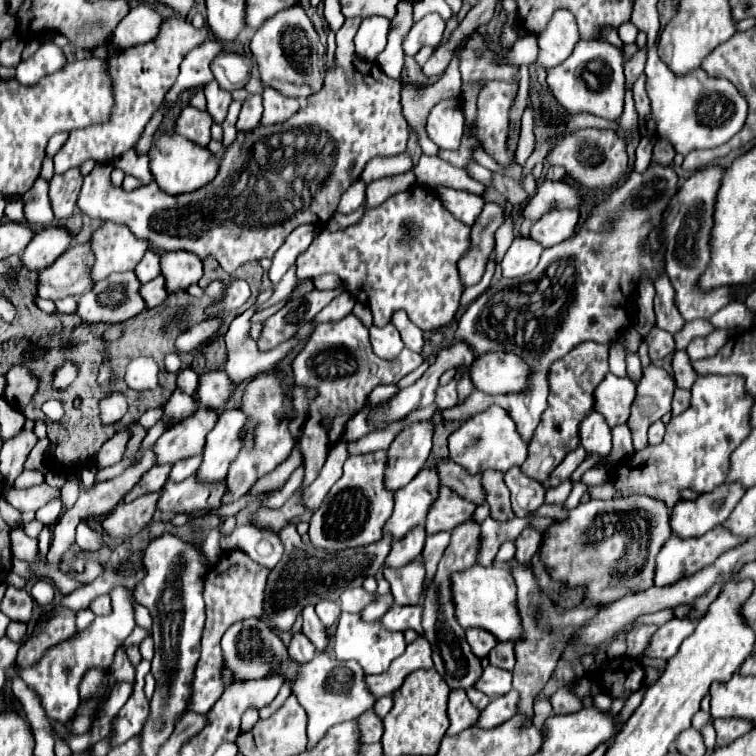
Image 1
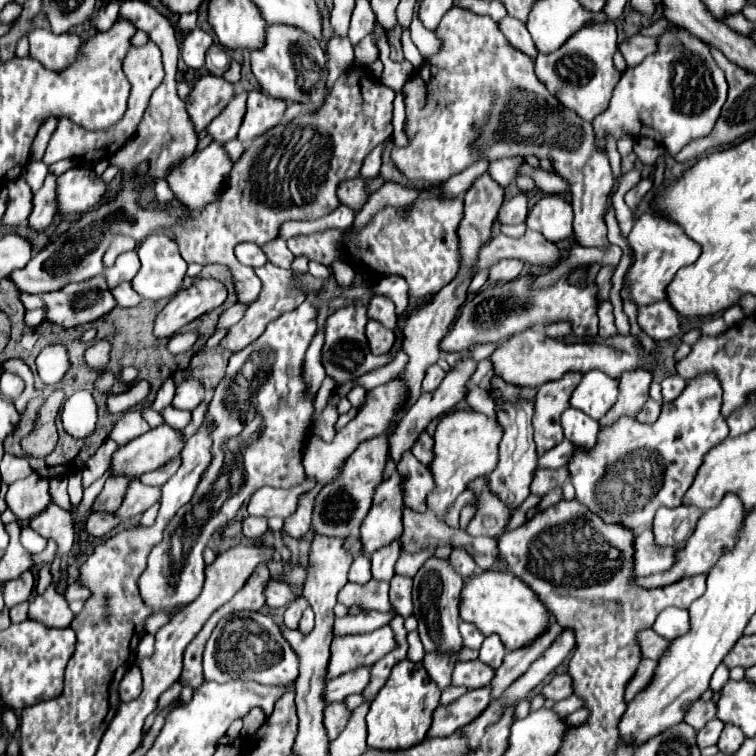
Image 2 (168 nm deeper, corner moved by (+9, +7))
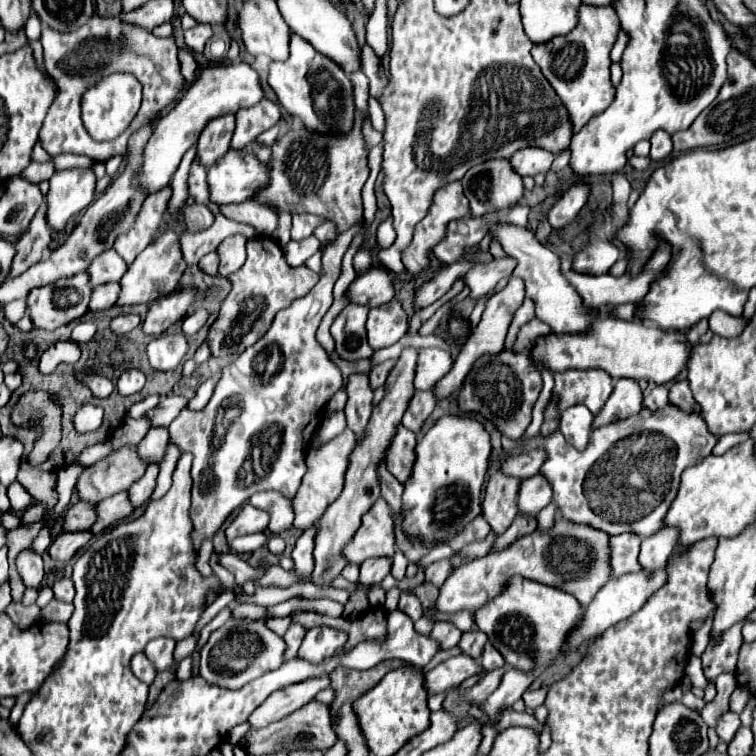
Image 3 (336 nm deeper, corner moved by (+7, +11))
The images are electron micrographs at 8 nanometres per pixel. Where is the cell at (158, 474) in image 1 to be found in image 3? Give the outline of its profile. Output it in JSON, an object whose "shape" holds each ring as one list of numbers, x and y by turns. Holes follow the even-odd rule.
{"shape":[[76,502,68,506,66,516,64,516,64,530,86,530,98,516,94,516,94,508,98,504,86,504,86,502]]}

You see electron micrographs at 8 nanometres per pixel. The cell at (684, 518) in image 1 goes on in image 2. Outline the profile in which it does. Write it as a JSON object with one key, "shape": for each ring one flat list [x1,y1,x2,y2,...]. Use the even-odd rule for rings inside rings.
{"shape":[[660,508,654,518,654,542,658,546,672,546,672,548,682,548,692,536,692,528,696,526,700,512,696,508]]}

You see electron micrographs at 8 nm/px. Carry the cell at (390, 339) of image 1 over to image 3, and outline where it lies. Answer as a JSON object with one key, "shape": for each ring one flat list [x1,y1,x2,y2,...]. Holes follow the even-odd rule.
{"shape":[[392,300,380,308,370,310,368,322,368,342,374,350,396,344,408,332,408,316,398,300]]}

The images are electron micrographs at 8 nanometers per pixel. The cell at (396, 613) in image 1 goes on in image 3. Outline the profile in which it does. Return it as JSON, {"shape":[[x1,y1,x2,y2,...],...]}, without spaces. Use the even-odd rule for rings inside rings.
{"shape":[[316,626,308,630,298,650,298,656,308,662,322,662,324,658,334,656,346,644,346,632,330,628,330,626]]}

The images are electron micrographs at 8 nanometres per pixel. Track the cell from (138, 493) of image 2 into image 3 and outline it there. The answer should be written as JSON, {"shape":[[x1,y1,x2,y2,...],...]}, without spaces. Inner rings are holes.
{"shape":[[118,492,118,496,110,496,110,500,102,500,102,504,98,504,98,520,90,530,94,534,102,534,110,524,128,518,134,510,136,508,130,504,126,492]]}

